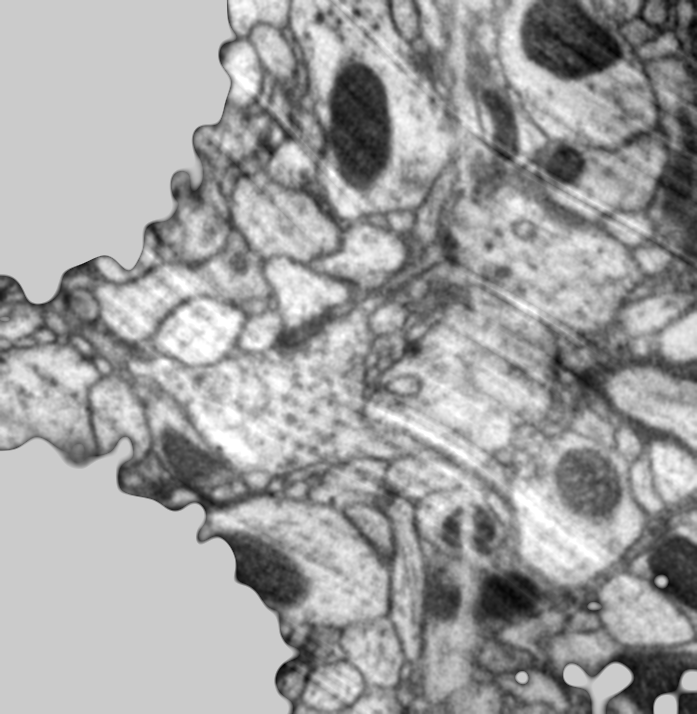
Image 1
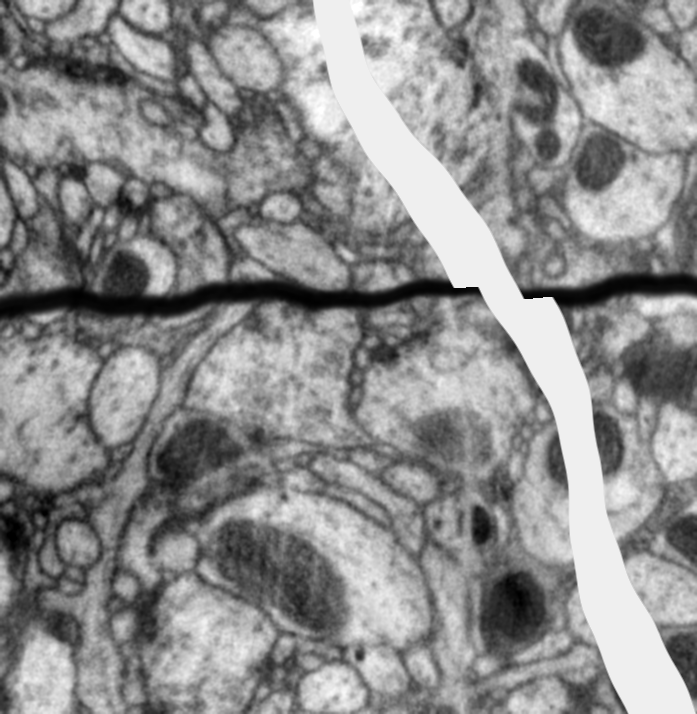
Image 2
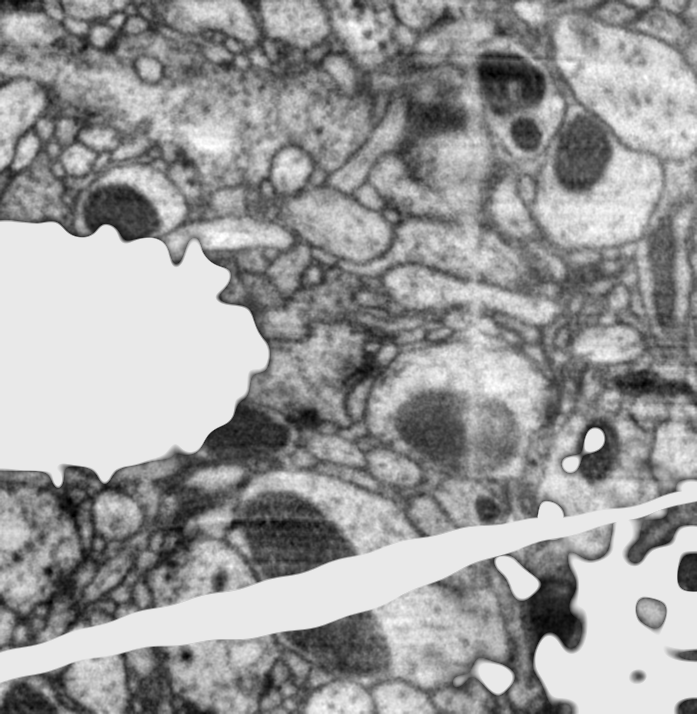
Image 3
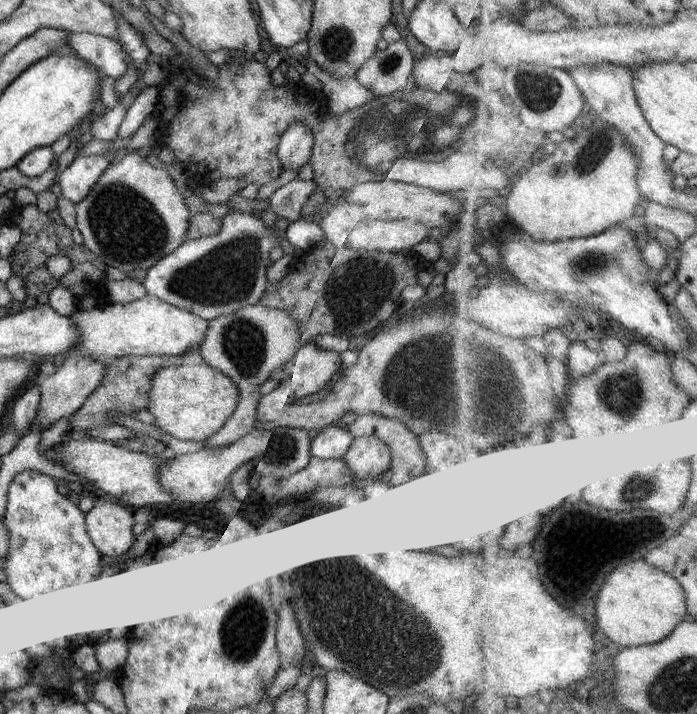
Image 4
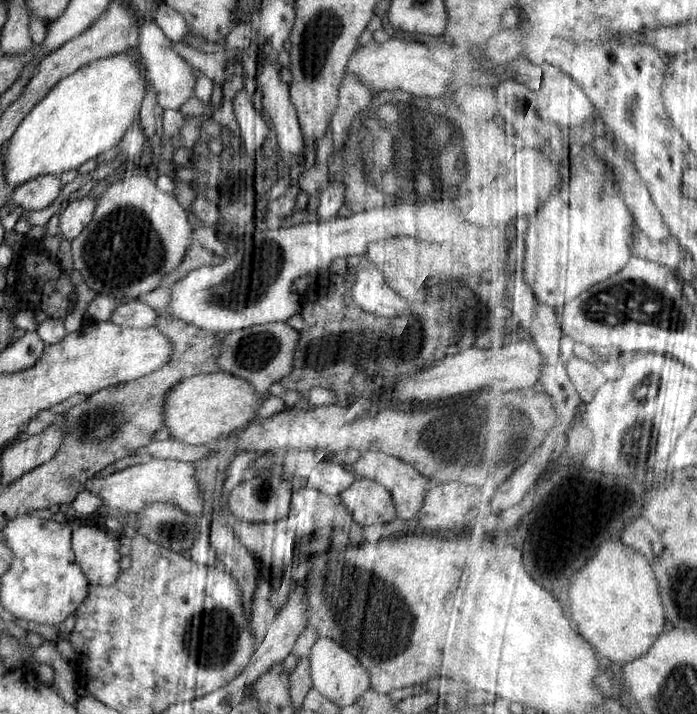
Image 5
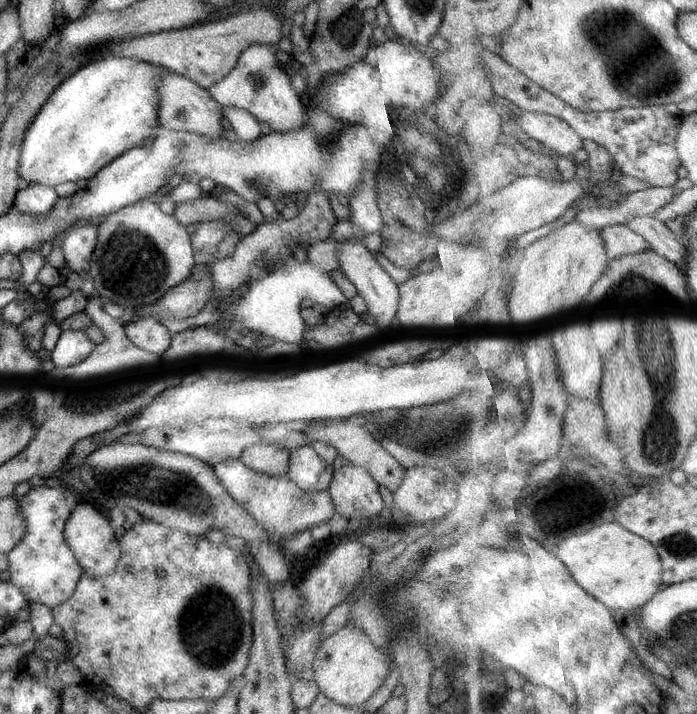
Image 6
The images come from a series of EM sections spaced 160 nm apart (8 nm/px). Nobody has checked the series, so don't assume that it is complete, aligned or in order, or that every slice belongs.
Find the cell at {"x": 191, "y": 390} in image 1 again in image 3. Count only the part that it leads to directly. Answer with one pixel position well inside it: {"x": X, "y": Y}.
{"x": 303, "y": 379}

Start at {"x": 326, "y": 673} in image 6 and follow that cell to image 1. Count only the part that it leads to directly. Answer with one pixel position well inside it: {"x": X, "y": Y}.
{"x": 337, "y": 686}

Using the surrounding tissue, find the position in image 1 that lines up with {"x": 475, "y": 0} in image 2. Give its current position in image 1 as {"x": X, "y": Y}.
{"x": 429, "y": 14}

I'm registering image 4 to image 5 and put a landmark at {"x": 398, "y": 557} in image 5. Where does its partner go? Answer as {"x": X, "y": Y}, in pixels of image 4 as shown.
{"x": 412, "y": 579}

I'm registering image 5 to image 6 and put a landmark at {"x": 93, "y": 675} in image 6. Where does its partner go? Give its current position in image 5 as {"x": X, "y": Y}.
{"x": 92, "y": 689}

